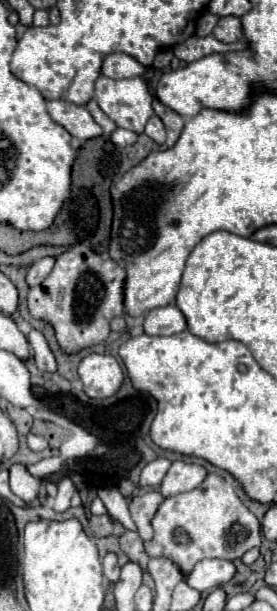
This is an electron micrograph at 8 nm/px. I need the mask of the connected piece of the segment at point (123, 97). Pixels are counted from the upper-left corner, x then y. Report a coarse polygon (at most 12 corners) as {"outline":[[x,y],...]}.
{"outline":[[144,78],[96,80],[96,102],[120,128],[144,132]]}

